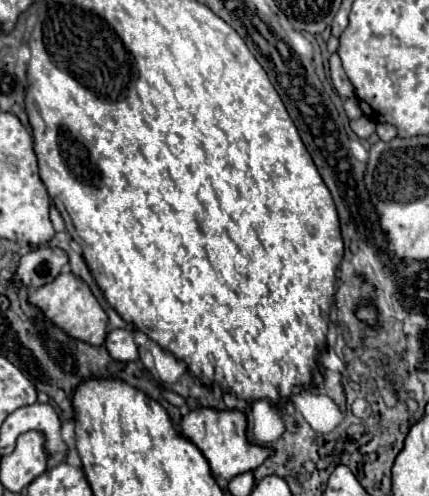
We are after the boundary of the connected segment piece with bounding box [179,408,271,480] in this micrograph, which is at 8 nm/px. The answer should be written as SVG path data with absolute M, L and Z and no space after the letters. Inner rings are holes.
M213 408L193 410L187 416L183 416L179 424L179 432L201 450L215 478L231 480L237 474L255 470L257 466L263 464L267 456L271 456L269 448L261 448L257 444L247 442L247 418L243 412L237 412L237 410L231 410L231 412L217 412Z

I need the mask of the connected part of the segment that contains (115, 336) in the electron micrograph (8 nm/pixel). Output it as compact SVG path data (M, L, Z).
M111 330L105 338L105 348L115 360L121 360L121 362L139 358L137 344L133 340L131 330Z

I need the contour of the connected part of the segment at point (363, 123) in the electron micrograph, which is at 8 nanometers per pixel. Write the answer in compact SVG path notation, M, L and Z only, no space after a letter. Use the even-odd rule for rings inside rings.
M361 116L357 120L351 120L351 128L359 138L369 138L375 132L375 122L369 120L367 116Z

